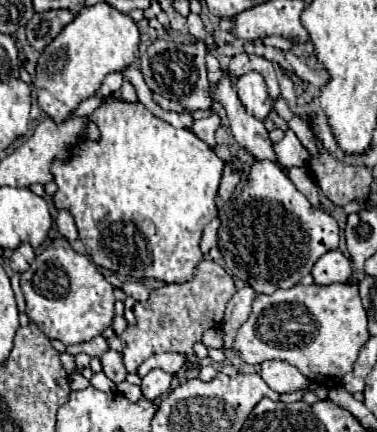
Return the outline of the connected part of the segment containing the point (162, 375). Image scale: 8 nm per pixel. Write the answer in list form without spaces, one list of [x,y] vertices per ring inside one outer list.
[[[152,369],[146,377],[142,377],[142,395],[150,401],[156,401],[158,397],[166,395],[168,389],[170,389],[170,383],[172,383],[172,375],[162,371],[162,369]]]

